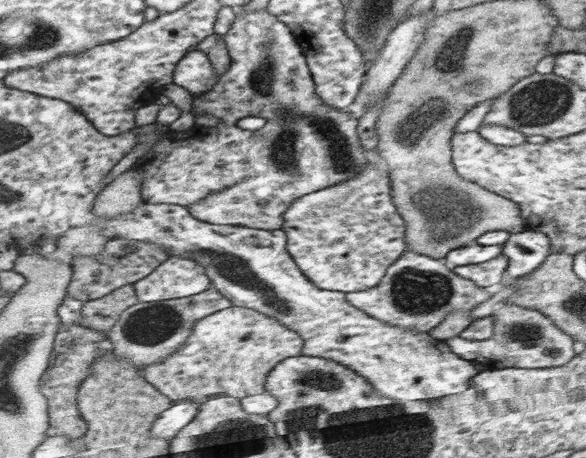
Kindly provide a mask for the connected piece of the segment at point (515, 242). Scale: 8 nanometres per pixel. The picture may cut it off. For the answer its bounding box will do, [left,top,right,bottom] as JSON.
[503,228,552,281]

